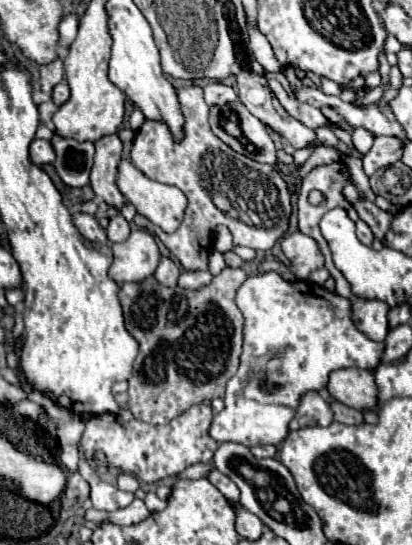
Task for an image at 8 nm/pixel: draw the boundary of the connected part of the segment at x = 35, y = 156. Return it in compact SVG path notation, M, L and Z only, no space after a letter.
M34 140L30 144L30 160L36 166L44 166L44 164L52 164L56 160L54 148L50 144L50 140Z

